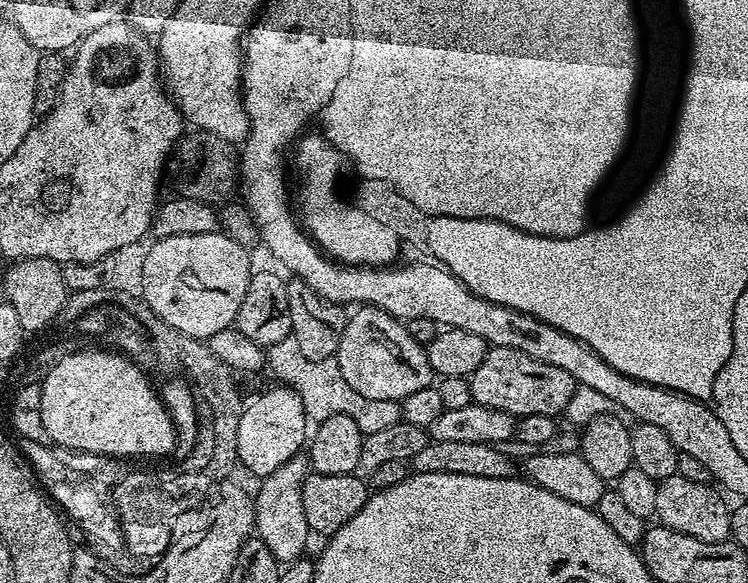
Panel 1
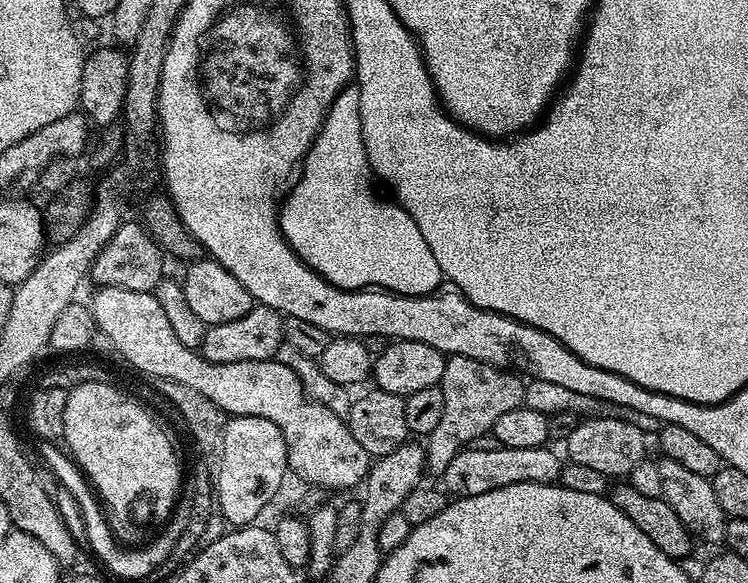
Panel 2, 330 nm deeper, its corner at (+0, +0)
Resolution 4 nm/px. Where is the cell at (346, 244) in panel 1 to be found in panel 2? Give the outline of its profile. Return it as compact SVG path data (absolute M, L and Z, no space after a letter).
M348 84L328 108L328 113L320 124L320 133L312 139L302 161L298 172L300 181L291 185L292 193L289 196L287 193L279 205L280 229L297 256L319 276L338 288L387 290L398 296L427 296L441 287L442 273L438 262L434 259L430 246L426 246L426 238L422 238L422 230L418 230L412 215L401 208L399 203L376 196L371 182L368 181L368 154L361 151L358 134L352 134L354 130L346 128L348 100L359 98L358 88L354 84Z

